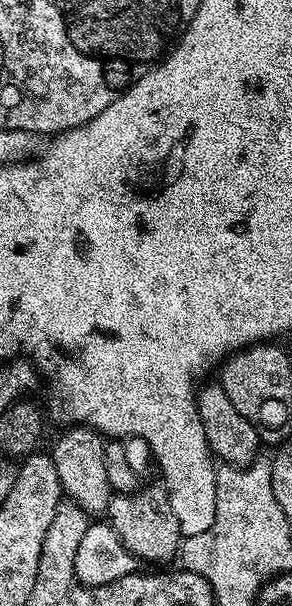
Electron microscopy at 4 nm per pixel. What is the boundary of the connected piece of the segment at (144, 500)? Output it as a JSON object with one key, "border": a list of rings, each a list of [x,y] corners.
{"border":[[[143,486],[137,491],[118,493],[110,500],[108,524],[135,558],[146,563],[166,563],[177,556],[184,538],[165,486]]]}

